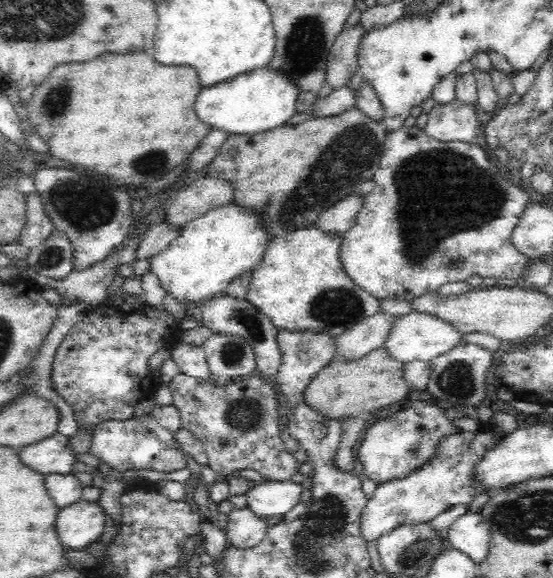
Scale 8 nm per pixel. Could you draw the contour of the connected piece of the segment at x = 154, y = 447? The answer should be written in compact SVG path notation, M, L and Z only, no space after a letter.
M150 415L130 417L126 420L109 420L95 425L88 453L111 469L123 474L132 474L145 469L163 473L185 469L187 460L184 452L175 448L173 433L165 429Z

